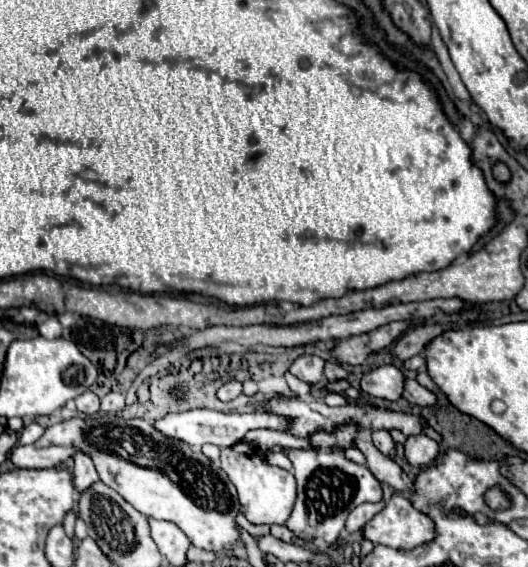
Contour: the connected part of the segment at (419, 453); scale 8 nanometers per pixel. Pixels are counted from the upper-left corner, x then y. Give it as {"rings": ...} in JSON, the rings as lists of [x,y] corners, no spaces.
{"rings":[[[423,434],[417,436],[409,436],[405,442],[405,458],[411,466],[429,466],[435,462],[439,454],[439,444]]]}

